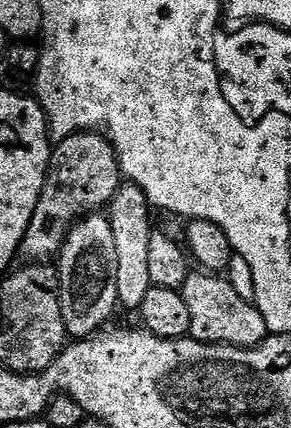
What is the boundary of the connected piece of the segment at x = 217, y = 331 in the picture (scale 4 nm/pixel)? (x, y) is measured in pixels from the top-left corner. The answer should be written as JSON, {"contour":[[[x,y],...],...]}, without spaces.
{"contour":[[[192,271],[189,272],[188,278],[184,280],[184,285],[179,291],[186,299],[186,308],[190,311],[190,335],[196,341],[207,345],[233,345],[239,349],[251,349],[254,345],[261,345],[270,336],[264,316],[256,310],[253,302],[242,299],[242,295],[234,291],[227,276],[207,271]]]}

